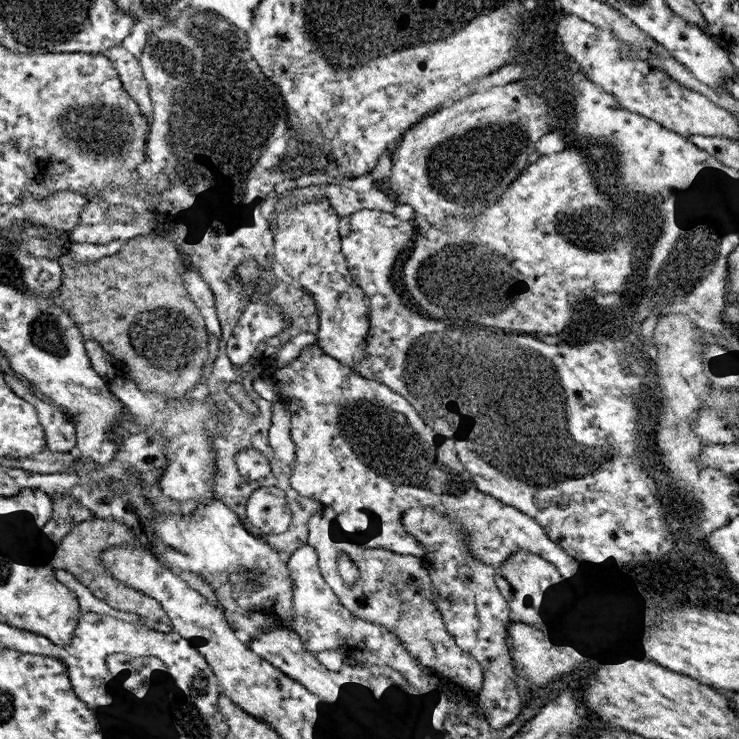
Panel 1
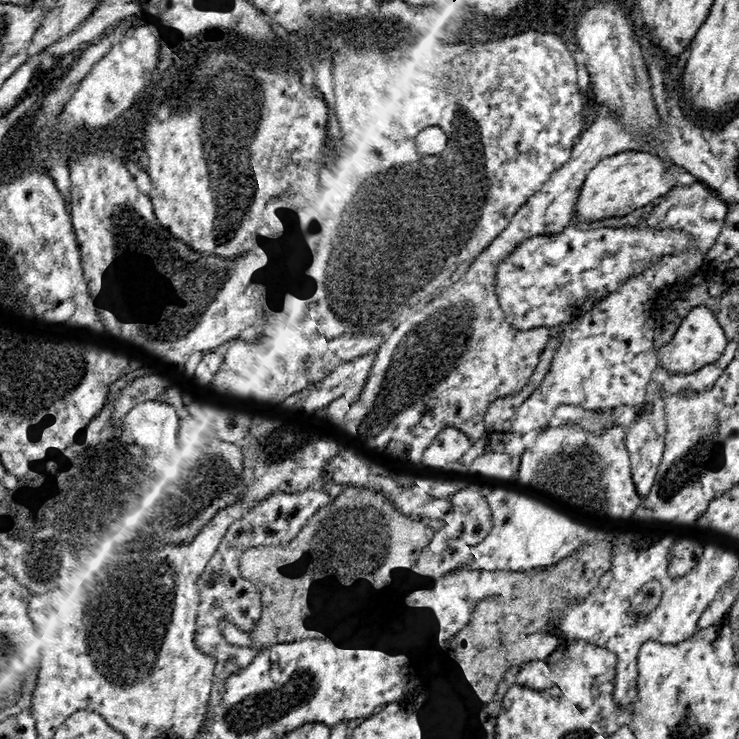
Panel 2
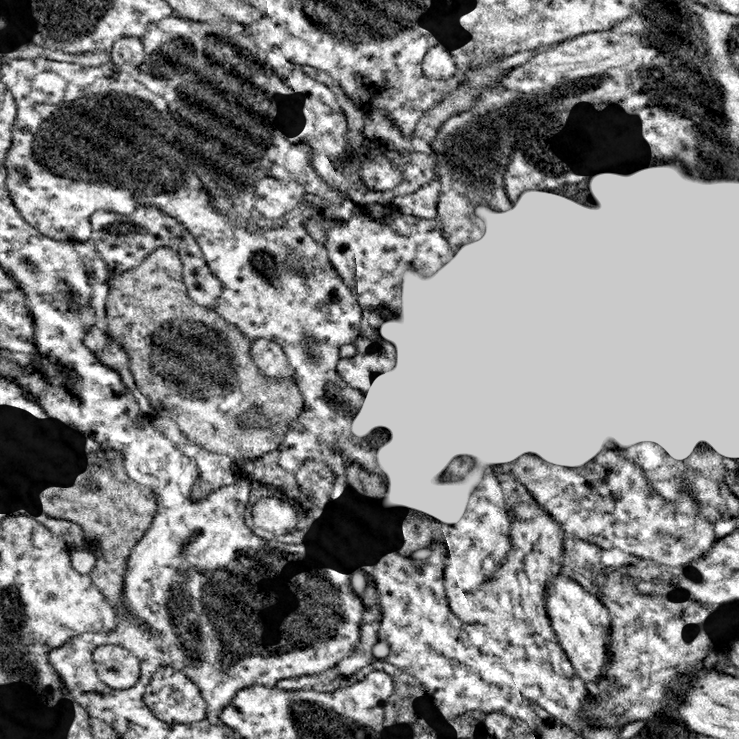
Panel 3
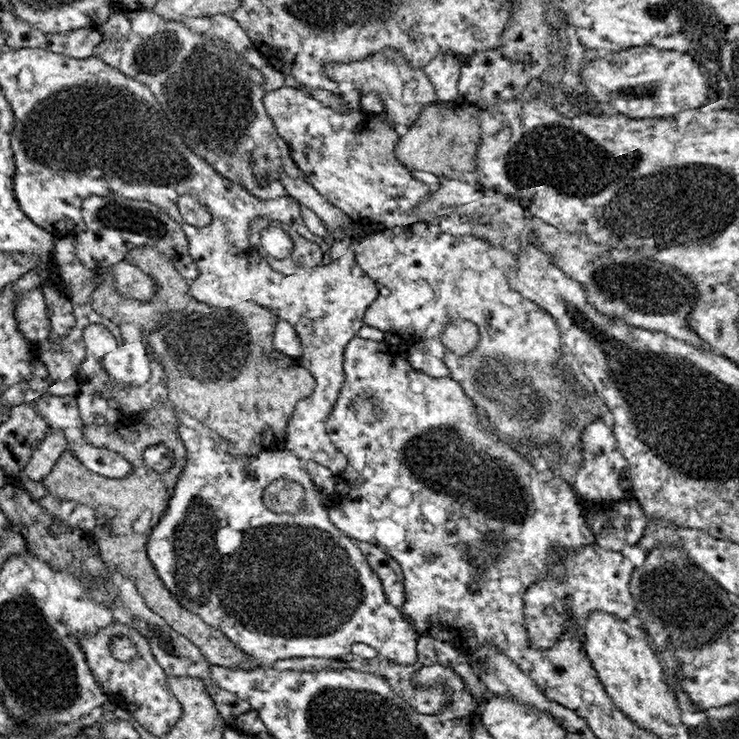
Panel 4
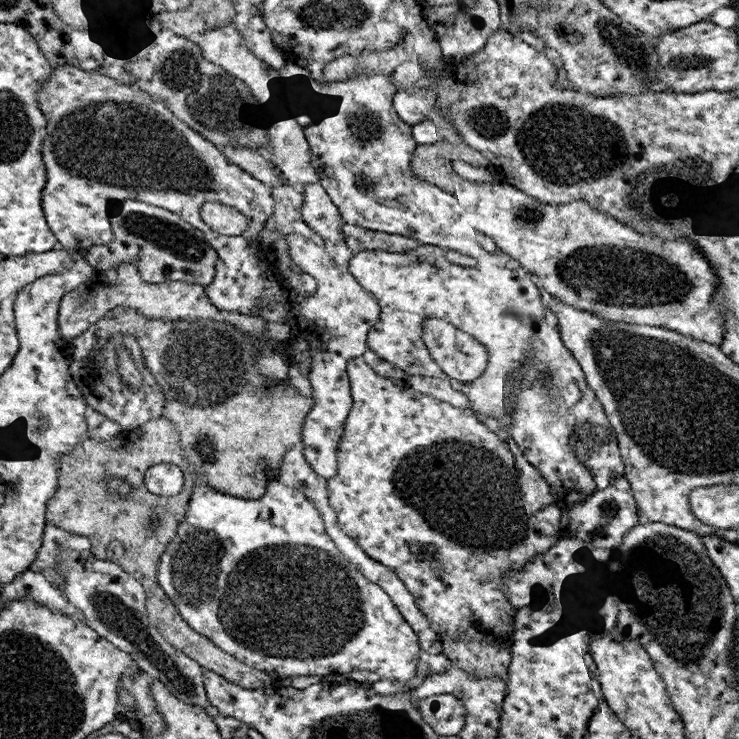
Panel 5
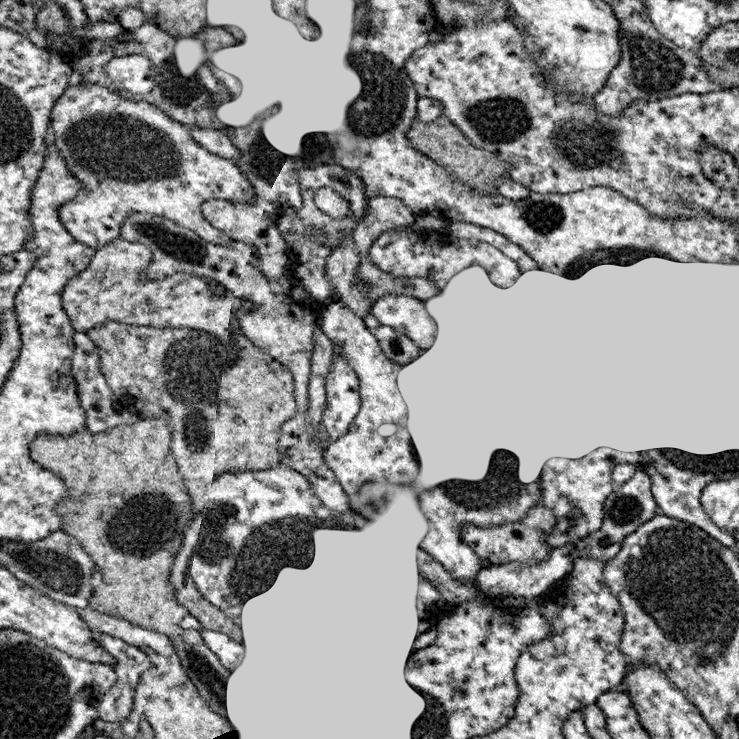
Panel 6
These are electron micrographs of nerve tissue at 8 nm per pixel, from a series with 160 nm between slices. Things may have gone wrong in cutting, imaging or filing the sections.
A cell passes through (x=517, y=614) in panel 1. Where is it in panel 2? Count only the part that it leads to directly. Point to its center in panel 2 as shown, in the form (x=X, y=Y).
(x=625, y=180)

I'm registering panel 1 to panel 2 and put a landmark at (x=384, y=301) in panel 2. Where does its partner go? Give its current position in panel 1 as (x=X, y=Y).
(x=437, y=387)

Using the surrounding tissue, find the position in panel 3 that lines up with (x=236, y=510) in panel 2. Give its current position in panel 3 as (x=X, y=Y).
(x=209, y=242)

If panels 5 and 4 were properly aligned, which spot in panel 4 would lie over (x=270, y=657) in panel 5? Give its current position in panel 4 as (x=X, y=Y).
(x=276, y=636)

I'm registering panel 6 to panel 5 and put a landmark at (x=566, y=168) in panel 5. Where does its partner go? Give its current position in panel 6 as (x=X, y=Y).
(x=576, y=168)

